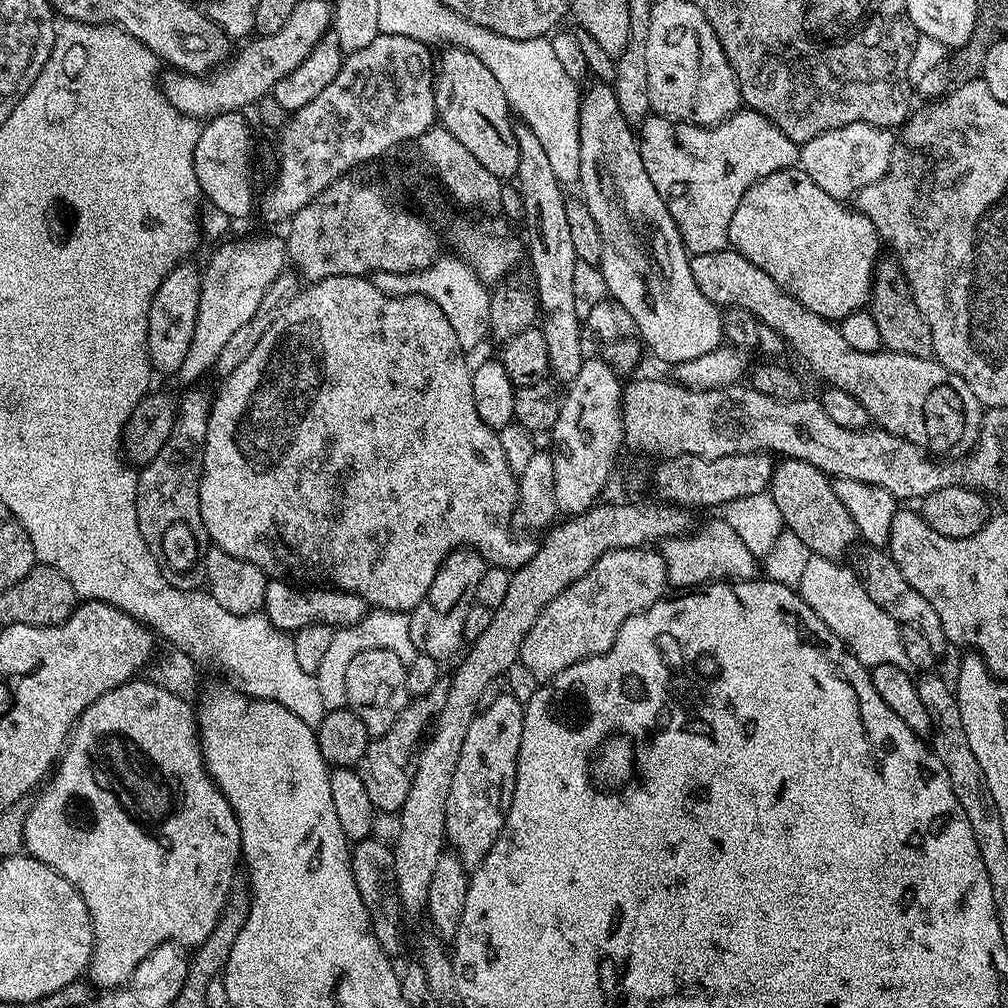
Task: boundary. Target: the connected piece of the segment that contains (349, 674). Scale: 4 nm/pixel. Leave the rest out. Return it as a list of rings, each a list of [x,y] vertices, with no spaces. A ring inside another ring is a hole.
[[[366,650],[351,660],[346,670],[347,707],[356,712],[362,722],[366,722],[369,737],[386,734],[386,730],[390,730],[390,726],[398,722],[398,714],[406,710],[410,699],[407,674],[406,661],[390,650]]]

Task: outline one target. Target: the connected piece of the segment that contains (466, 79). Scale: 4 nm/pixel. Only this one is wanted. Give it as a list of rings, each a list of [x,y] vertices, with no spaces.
[[[448,46],[444,53],[438,56],[438,71],[435,73],[436,81],[436,114],[439,123],[490,174],[494,174],[501,182],[513,179],[518,170],[518,142],[514,138],[514,113],[508,107],[506,94],[502,94],[502,86],[498,86],[498,78],[490,74],[486,62],[465,48]]]

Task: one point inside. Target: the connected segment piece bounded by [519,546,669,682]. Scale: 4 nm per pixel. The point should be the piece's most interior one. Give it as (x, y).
(583, 621)

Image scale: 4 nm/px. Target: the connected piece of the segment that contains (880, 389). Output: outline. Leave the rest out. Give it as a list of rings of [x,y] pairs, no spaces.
[[[731,247],[710,254],[692,256],[689,264],[690,274],[698,290],[706,294],[710,303],[724,310],[730,307],[742,307],[743,310],[748,310],[750,314],[757,317],[767,331],[769,328],[770,331],[777,332],[808,363],[809,370],[817,372],[825,380],[823,382],[825,385],[838,390],[846,390],[846,394],[853,396],[867,410],[869,421],[875,422],[885,432],[908,440],[929,454],[944,454],[940,452],[964,454],[975,445],[976,439],[980,437],[982,406],[974,390],[962,378],[958,378],[958,374],[946,370],[946,366],[939,364],[935,358],[898,354],[887,350],[872,353],[854,350],[833,321],[824,320],[808,308],[802,307],[794,297],[789,296],[776,285],[774,278],[770,278],[770,274],[758,270],[754,262],[732,251]]]

